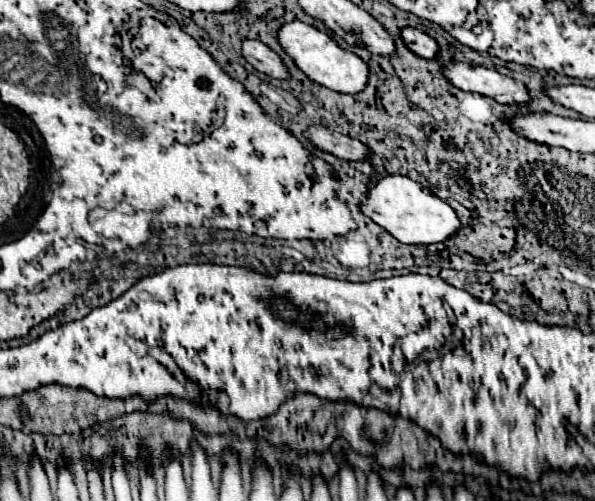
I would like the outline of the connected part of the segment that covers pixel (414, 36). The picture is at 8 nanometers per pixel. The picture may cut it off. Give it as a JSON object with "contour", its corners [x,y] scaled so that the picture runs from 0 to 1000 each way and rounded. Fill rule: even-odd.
{"contour":[[[682,54],[682,58],[676,58],[676,78],[686,90],[686,98],[696,102],[699,110],[706,110],[713,118],[733,118],[736,114],[739,94],[736,94],[733,78],[726,78],[719,66]]]}

